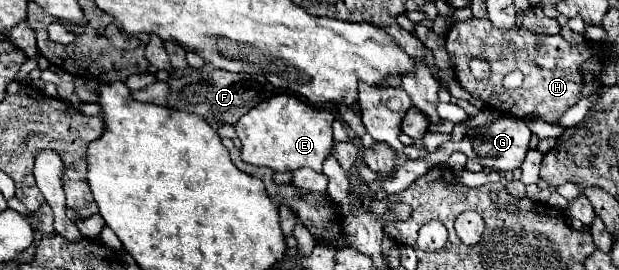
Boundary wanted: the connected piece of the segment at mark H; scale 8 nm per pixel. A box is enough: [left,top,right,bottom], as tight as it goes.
[445,19,591,123]

